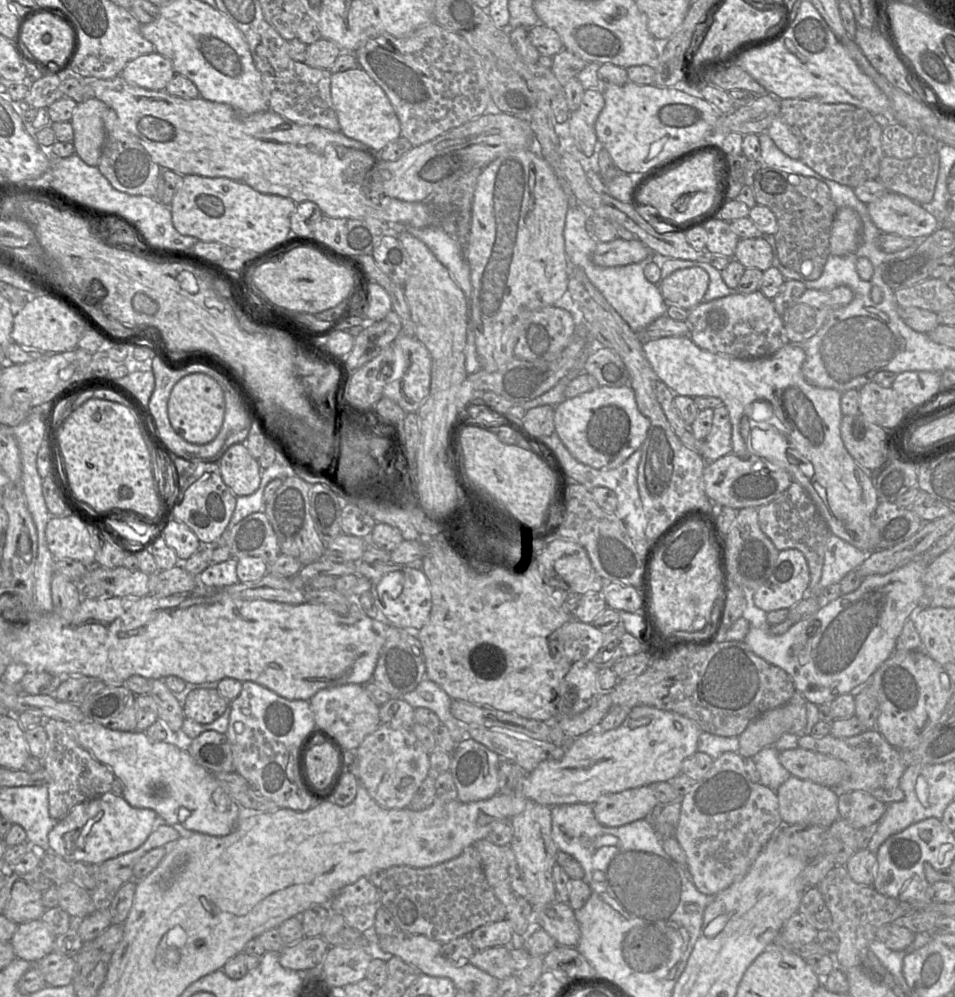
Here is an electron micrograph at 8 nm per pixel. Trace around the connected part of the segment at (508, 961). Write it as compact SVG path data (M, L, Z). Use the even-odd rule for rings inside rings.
M496 946L476 951L469 962L499 981L515 973L515 962L511 957L509 946Z

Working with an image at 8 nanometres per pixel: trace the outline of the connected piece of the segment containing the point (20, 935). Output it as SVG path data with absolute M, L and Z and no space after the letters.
M39 920L17 926L10 943L17 958L35 964L54 950L55 936Z

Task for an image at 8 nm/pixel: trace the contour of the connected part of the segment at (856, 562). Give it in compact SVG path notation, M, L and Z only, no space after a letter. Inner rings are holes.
M830 534L825 545L819 591L829 585L840 583L844 576L856 570L869 557L869 554Z

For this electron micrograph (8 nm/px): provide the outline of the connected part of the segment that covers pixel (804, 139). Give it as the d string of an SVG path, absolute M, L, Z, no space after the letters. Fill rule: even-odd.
M781 99L779 116L798 139L800 160L818 174L851 188L877 179L885 156L881 147L883 128L869 111L845 103Z

